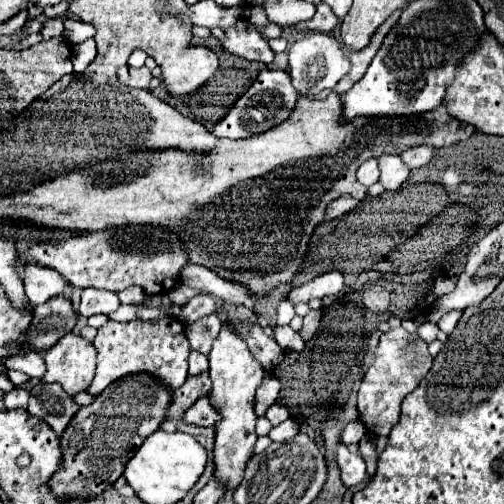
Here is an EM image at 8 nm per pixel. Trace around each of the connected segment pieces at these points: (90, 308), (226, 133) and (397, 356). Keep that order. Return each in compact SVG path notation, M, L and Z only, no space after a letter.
M86 288L82 292L82 302L78 312L82 316L94 316L94 314L112 314L120 306L118 294L110 290L100 290L100 288Z
M262 70L256 78L256 82L248 88L246 94L240 96L240 100L234 104L234 108L226 114L224 120L220 120L212 134L218 136L218 138L248 138L248 136L254 136L254 134L260 134L260 132L266 132L278 124L282 124L290 112L294 110L296 106L296 100L298 100L298 90L292 86L292 78L286 70Z
M394 328L380 336L374 364L368 368L358 390L358 412L366 430L374 436L388 436L400 418L400 404L410 394L426 372L432 368L434 358L428 354L428 344L418 334L408 334L404 328Z

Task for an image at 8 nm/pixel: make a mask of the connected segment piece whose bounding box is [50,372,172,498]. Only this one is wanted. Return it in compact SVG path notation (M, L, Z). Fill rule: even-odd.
M148 372L130 374L112 382L90 406L82 406L60 438L64 468L54 474L50 488L56 496L90 498L112 486L124 472L124 464L136 454L146 436L156 432L172 404L172 388ZM96 480L100 484L80 484Z

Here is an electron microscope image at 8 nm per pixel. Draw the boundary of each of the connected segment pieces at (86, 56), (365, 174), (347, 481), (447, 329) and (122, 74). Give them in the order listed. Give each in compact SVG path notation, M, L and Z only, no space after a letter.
M86 40L78 46L72 48L72 62L74 62L74 72L84 72L86 66L96 58L96 44L94 40Z
M370 158L368 162L364 162L360 168L358 168L358 182L364 184L364 186L372 186L378 182L378 162L374 158Z
M340 444L340 448L338 448L338 466L340 466L342 482L344 482L346 488L356 486L356 484L368 480L364 458L362 458L360 454L350 454L348 448L342 446L342 444Z
M450 312L448 316L444 316L440 322L438 322L438 328L444 332L444 334L452 334L456 324L460 320L460 312Z
M126 64L118 70L118 78L120 78L120 82L124 82L130 88L148 88L148 84L152 80L152 74L146 66L132 68L132 66Z

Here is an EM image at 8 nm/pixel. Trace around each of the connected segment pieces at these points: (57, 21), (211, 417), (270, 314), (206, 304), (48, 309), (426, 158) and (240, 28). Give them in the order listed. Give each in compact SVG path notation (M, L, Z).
M66 14L66 16L60 16L60 18L52 18L52 20L48 20L48 22L44 24L44 28L42 28L44 40L46 40L46 38L52 38L52 36L58 36L58 38L66 40L64 34L62 34L62 32L64 32L64 24L62 24L64 18L72 18L72 14Z
M200 396L188 410L184 410L182 420L194 426L214 426L216 414L212 412L212 406L208 404L208 396Z
M276 286L276 288L272 288L264 298L262 298L262 296L254 296L252 292L250 292L250 296L252 296L254 302L260 302L260 304L254 304L254 306L256 306L256 312L258 312L260 316L268 318L270 324L274 324L274 320L276 320L276 308L278 308L278 304L280 304L282 300L286 300L286 296L288 296L288 286Z
M198 294L198 296L194 296L194 298L180 310L178 320L188 326L188 324L196 322L198 318L202 318L202 316L206 316L206 314L212 314L214 310L216 310L214 300L212 300L208 294Z
M52 298L48 304L40 304L34 308L34 318L30 326L26 328L24 336L20 336L14 342L14 348L8 348L14 354L24 354L24 352L36 352L44 354L56 340L60 340L64 334L72 332L76 326L76 312L72 310L72 304L68 298Z
M414 146L414 148L406 150L406 152L402 152L400 158L412 170L412 168L422 168L426 162L430 162L430 158L434 156L434 152L436 150L430 148L430 146Z
M240 20L236 28L226 30L222 48L246 60L258 60L264 64L270 64L274 60L274 52L270 50L266 38L260 32L256 32L248 20Z

